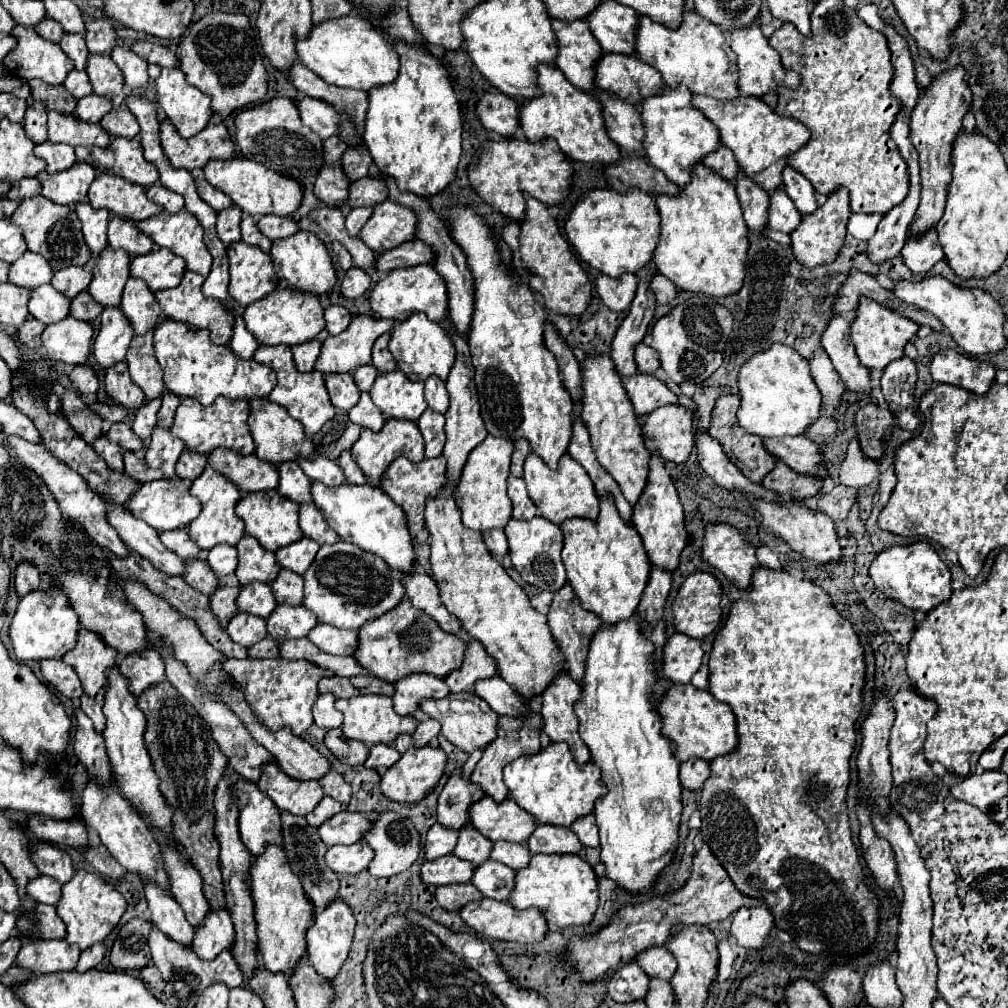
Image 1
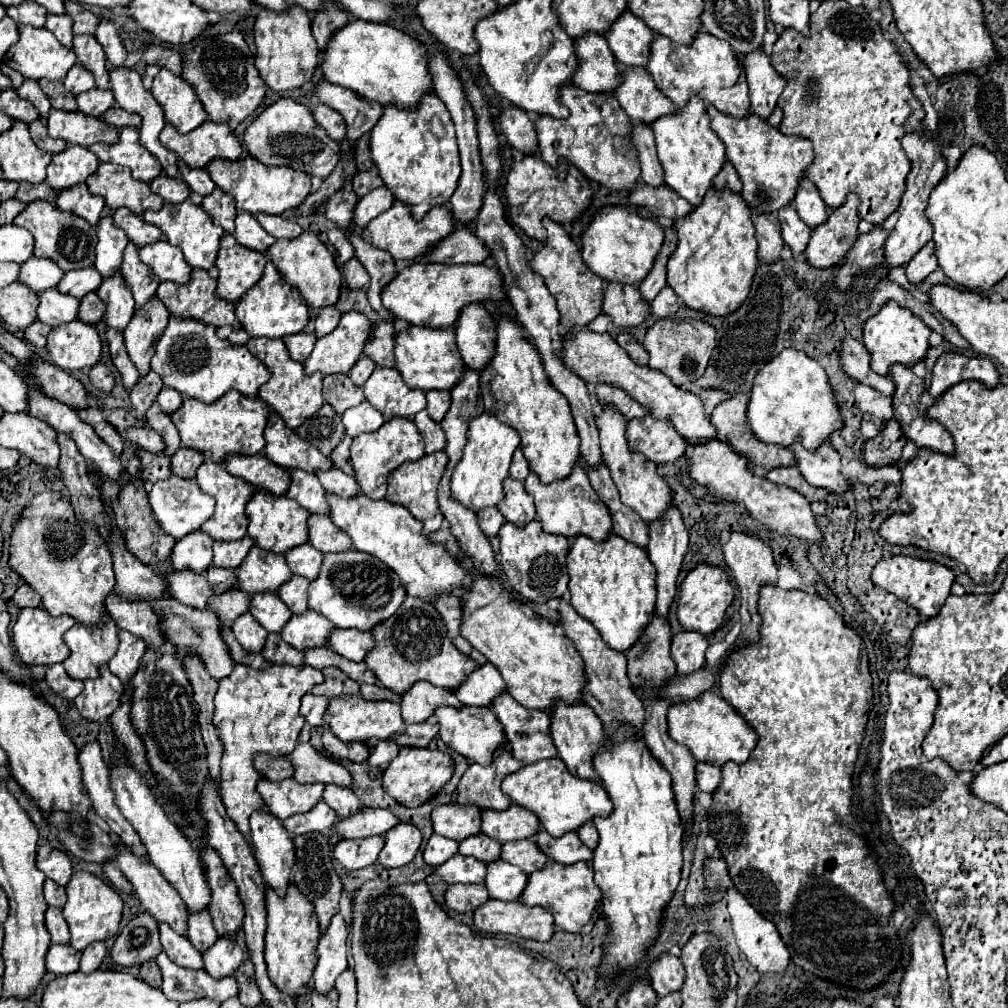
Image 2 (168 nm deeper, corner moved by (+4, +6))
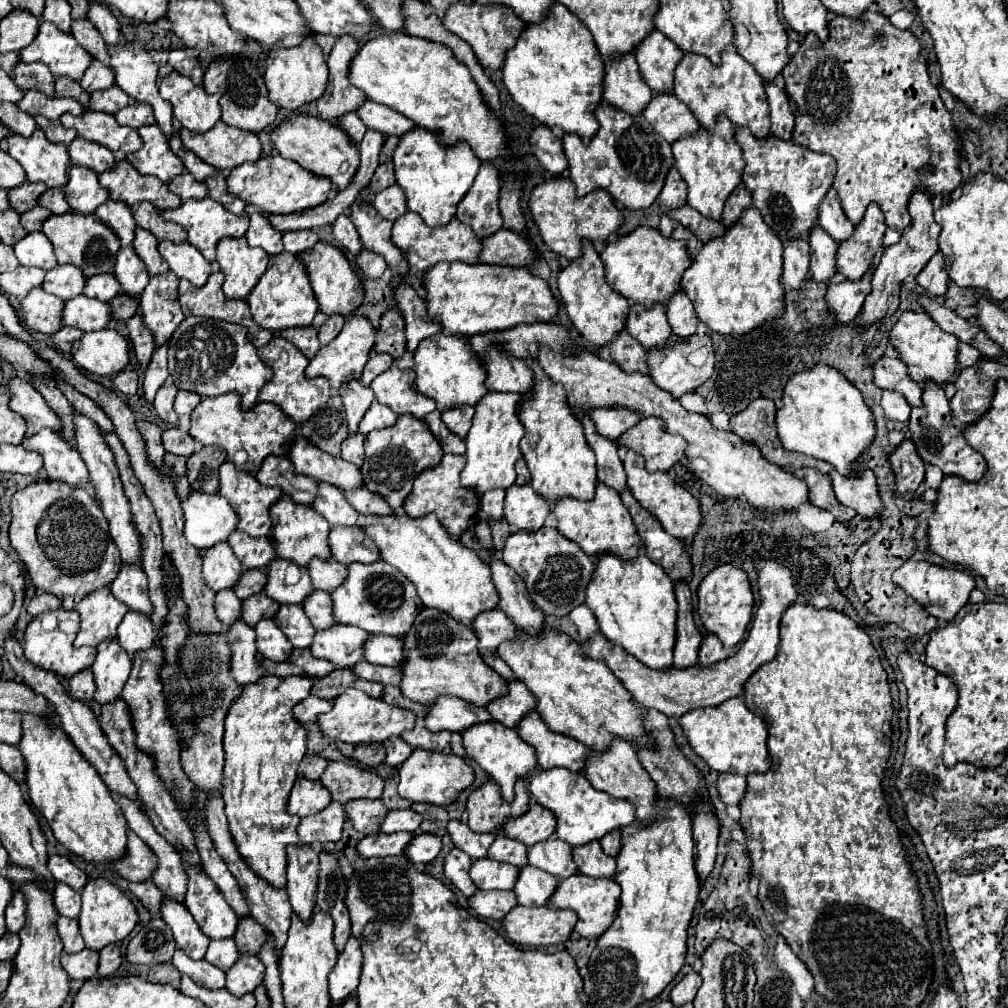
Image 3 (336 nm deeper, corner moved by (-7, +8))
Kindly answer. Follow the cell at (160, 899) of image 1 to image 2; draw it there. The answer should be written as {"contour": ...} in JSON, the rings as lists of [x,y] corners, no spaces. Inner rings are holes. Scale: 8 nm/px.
{"contour":[[[159,922],[159,936],[161,936],[163,950],[167,952],[167,956],[175,964],[181,964],[185,968],[203,968],[201,952],[197,952],[197,948],[193,948],[193,944],[191,944],[191,940],[187,936],[177,934],[165,922]]]}

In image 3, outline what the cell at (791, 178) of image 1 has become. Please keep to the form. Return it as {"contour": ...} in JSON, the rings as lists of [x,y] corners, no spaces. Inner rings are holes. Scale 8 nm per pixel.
{"contour":[[[824,198],[820,206],[820,228],[826,230],[836,242],[844,242],[852,236],[854,224],[848,222],[838,198]]]}

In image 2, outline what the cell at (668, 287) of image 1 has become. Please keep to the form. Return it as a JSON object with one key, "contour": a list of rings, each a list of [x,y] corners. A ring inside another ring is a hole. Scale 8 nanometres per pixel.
{"contour":[[[663,288],[651,302],[651,312],[659,318],[671,316],[673,312],[677,312],[677,308],[679,308],[679,300],[677,300],[677,294],[673,292],[673,288]]]}

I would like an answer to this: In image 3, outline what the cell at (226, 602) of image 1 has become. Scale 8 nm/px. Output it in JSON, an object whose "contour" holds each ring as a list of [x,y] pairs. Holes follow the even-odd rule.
{"contour":[[[264,592],[252,594],[250,598],[242,600],[242,620],[248,626],[256,626],[262,618],[274,618],[278,608],[280,604],[272,602],[272,598],[268,598]]]}

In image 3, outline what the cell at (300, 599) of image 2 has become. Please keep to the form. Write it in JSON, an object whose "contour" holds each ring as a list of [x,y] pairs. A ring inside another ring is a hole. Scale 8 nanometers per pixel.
{"contour":[[[314,590],[312,598],[308,598],[308,602],[304,602],[302,608],[310,622],[316,626],[316,630],[328,630],[336,624],[332,614],[332,598],[328,592]]]}

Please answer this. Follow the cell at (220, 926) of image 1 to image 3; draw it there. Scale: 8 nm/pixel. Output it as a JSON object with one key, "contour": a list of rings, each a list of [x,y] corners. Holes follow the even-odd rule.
{"contour":[[[242,956],[240,962],[226,974],[226,988],[236,998],[254,992],[262,982],[264,982],[264,964],[258,956]]]}

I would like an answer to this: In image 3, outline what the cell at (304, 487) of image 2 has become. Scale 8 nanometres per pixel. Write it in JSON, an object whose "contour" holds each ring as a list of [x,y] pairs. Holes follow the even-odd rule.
{"contour":[[[322,482],[312,508],[318,514],[322,514],[330,526],[336,526],[336,524],[338,526],[358,526],[360,514],[356,514],[356,510],[352,510],[352,506],[348,506],[344,494],[340,490],[336,490],[336,486],[328,486]]]}

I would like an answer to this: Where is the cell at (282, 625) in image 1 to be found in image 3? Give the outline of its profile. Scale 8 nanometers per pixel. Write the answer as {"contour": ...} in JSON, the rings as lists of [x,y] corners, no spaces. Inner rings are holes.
{"contour":[[[336,624],[332,630],[318,630],[316,638],[310,646],[314,658],[322,658],[332,662],[338,670],[354,668],[364,660],[364,644],[368,640],[368,632]],[[354,650],[354,652],[352,652]]]}

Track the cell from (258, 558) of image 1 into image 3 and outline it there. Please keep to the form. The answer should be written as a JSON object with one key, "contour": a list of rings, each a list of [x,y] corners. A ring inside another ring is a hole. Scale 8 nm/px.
{"contour":[[[276,558],[268,566],[268,582],[266,596],[276,600],[278,604],[304,604],[304,600],[312,594],[312,582],[306,567],[298,566],[288,560]]]}

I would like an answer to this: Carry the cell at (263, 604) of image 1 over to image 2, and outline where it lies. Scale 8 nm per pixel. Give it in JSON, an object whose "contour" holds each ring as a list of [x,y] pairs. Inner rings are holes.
{"contour":[[[273,592],[253,594],[249,612],[257,616],[257,622],[267,632],[281,632],[283,624],[289,620],[289,614],[291,614],[291,610],[283,604],[283,600]]]}

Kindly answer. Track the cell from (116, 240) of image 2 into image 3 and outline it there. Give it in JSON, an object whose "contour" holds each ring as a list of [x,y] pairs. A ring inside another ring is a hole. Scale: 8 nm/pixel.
{"contour":[[[106,200],[102,206],[96,208],[94,212],[106,226],[110,226],[116,236],[120,238],[122,246],[130,244],[134,240],[134,228],[136,228],[136,222],[134,222],[134,216],[130,212],[130,208],[124,204],[124,202],[116,202],[116,200]]]}

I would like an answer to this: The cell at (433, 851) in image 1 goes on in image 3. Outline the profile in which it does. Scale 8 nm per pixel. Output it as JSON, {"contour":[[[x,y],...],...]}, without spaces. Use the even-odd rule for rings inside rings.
{"contour":[[[456,848],[450,850],[450,854],[448,854],[446,862],[444,862],[444,874],[446,874],[446,878],[448,878],[466,898],[474,896],[476,890],[478,890],[478,888],[474,886],[470,874],[468,874],[468,872],[470,872],[470,866],[472,866],[472,860],[470,860],[462,850],[456,850]]]}

